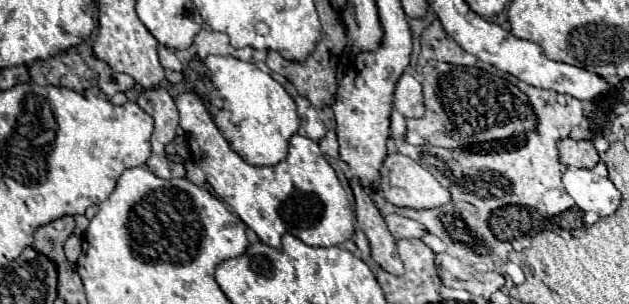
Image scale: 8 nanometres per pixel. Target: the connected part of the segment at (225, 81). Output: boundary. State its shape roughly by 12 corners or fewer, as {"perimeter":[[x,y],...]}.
{"perimeter":[[207,56],[201,94],[251,166],[285,160],[297,106],[275,78]]}

